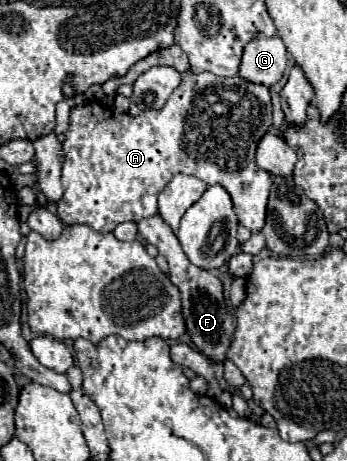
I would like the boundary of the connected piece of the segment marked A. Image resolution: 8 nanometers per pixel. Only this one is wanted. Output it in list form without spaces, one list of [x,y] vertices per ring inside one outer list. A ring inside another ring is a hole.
[[[211,72],[183,74],[181,84],[173,90],[167,104],[159,110],[145,110],[139,116],[115,114],[113,108],[105,108],[99,102],[87,102],[81,108],[71,110],[69,130],[65,132],[65,162],[63,162],[63,198],[57,202],[57,216],[63,224],[89,224],[97,232],[113,232],[121,222],[139,222],[157,214],[157,196],[167,186],[173,174],[189,174],[201,178],[209,186],[223,186],[235,206],[239,224],[257,232],[265,224],[267,198],[271,190],[271,174],[257,168],[255,152],[261,136],[269,132],[273,124],[269,88],[253,84],[241,76],[213,76]]]

